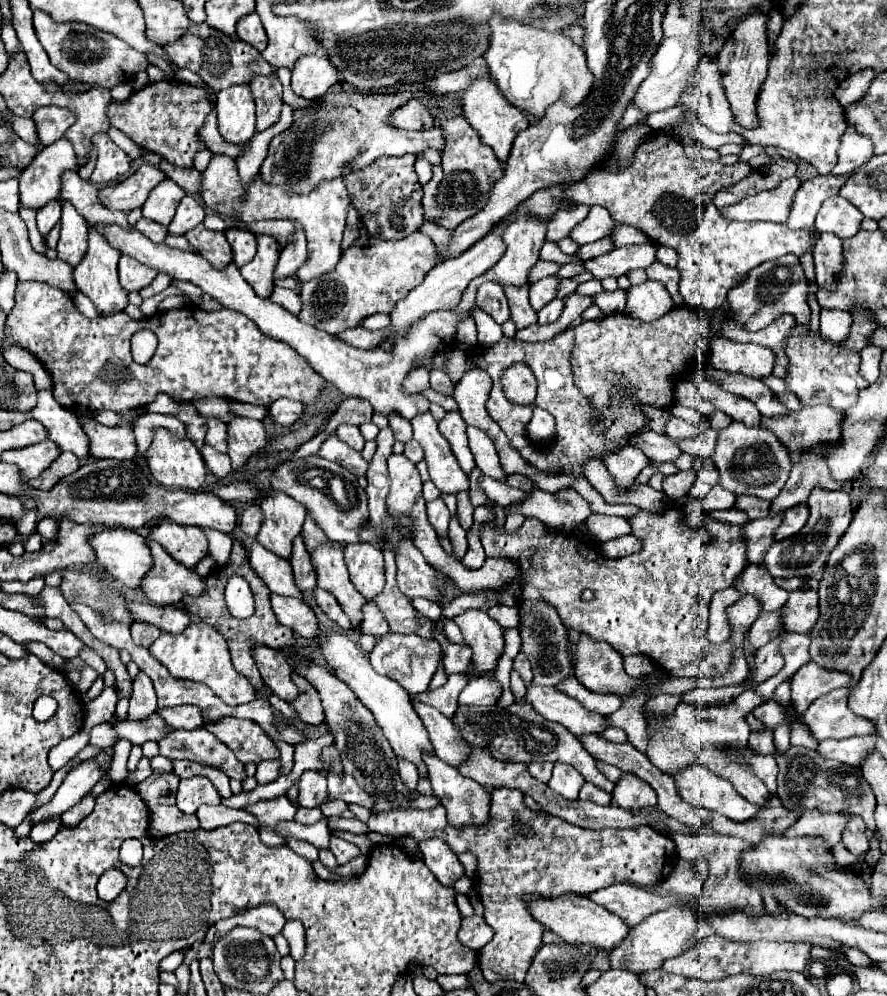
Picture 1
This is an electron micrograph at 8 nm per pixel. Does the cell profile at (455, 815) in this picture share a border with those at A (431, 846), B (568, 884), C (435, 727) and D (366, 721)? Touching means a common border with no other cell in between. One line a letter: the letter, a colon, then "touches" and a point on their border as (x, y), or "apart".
A: apart
B: touches (468, 824)
C: touches (444, 760)
D: touches (437, 797)

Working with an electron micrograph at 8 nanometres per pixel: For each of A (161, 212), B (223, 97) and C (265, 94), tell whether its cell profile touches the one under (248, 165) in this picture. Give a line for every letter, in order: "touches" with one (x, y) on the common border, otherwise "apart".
A: apart
B: touches (249, 139)
C: touches (273, 123)

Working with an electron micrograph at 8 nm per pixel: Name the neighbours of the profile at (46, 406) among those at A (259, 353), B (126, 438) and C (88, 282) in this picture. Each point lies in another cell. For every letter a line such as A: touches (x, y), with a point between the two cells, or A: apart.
A: touches (62, 405)
B: touches (89, 441)
C: apart

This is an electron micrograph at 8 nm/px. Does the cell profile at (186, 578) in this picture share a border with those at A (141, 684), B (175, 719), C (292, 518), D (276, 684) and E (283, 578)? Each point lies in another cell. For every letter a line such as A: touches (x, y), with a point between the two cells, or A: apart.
A: apart
B: apart
C: apart
D: apart
E: apart

